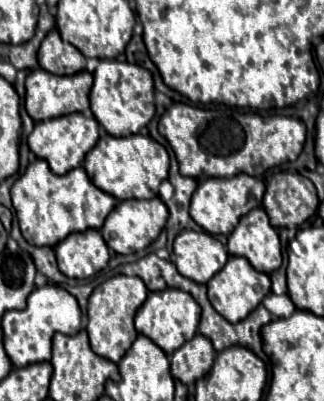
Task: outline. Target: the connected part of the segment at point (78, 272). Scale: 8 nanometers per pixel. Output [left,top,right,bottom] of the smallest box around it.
[54,229,110,279]

